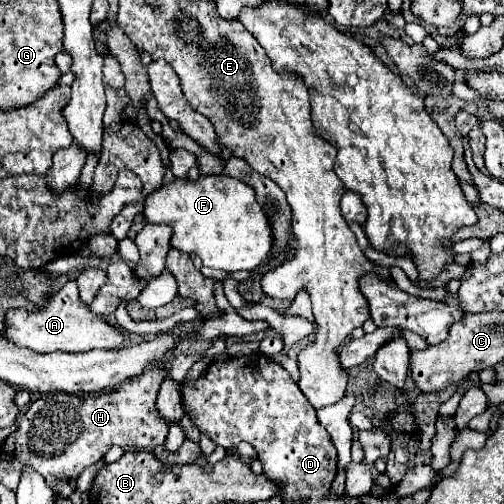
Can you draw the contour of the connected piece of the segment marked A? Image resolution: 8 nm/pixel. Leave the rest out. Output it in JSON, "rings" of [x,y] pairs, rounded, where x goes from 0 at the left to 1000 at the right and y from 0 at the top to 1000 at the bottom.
{"rings":[[[137,558],[121,577],[97,589],[73,617],[18,613],[10,621],[10,657],[2,665],[18,681],[54,688],[73,700],[105,700],[105,696],[165,700],[181,692],[220,692],[248,685],[248,665],[236,653],[208,641],[188,621],[181,621],[177,609],[161,597],[149,558]]]}

